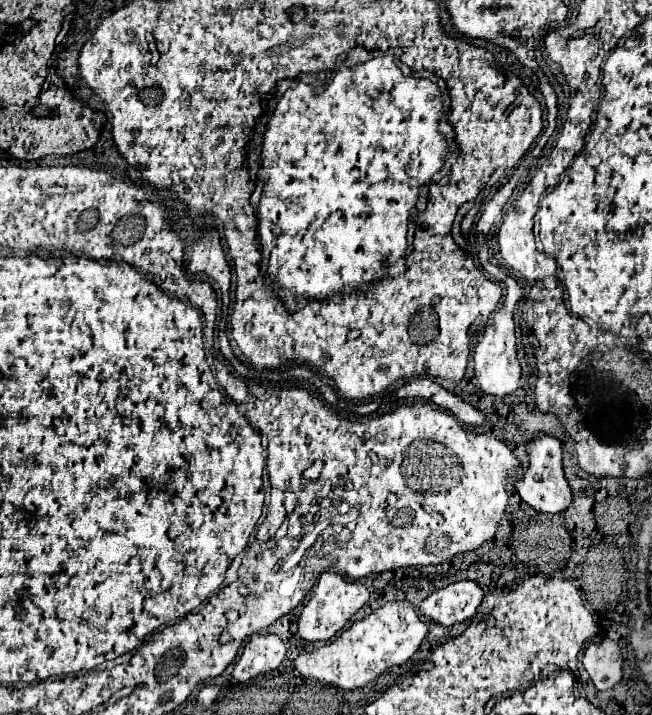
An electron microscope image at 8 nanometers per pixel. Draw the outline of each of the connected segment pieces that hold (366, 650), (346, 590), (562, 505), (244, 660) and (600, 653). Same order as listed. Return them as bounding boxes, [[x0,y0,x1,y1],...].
[[296,601,426,690],[298,571,368,642],[516,435,572,513],[232,635,284,683],[584,639,624,687]]

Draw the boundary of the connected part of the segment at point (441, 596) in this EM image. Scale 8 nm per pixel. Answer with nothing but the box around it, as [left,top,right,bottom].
[420,581,484,625]

